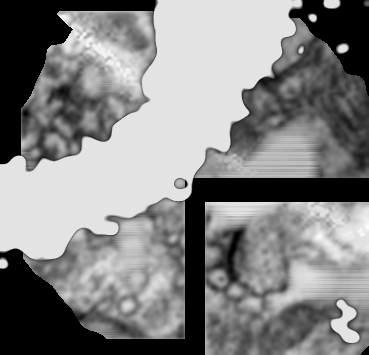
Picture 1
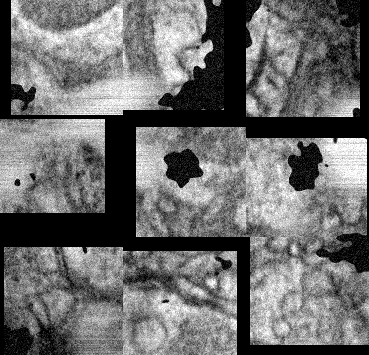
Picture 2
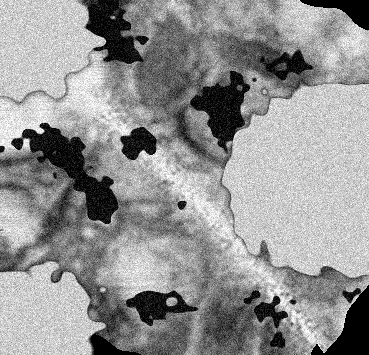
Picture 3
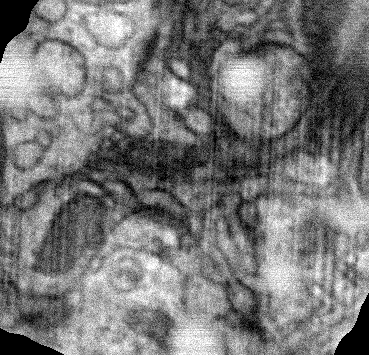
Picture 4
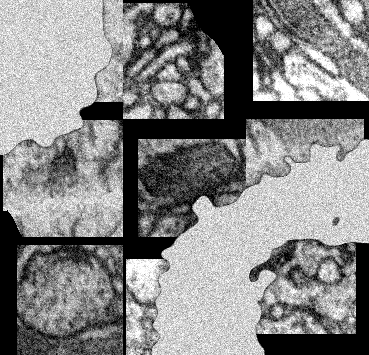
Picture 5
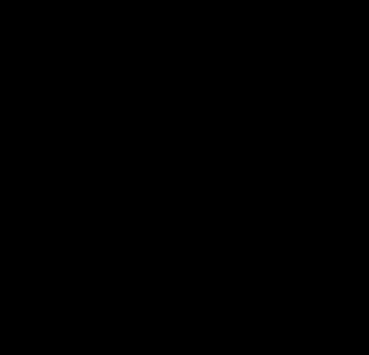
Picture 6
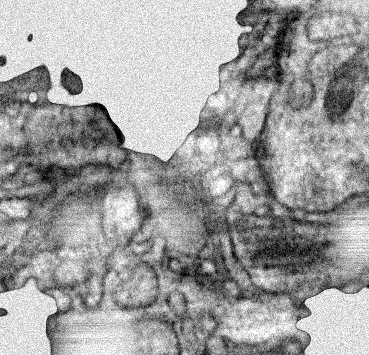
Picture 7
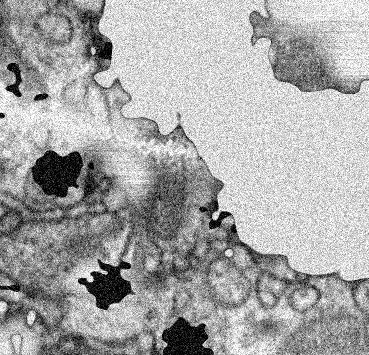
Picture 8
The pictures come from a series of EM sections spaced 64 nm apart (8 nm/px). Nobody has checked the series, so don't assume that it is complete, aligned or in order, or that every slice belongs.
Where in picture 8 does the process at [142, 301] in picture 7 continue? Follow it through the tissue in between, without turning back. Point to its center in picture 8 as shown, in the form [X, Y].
[229, 284]

